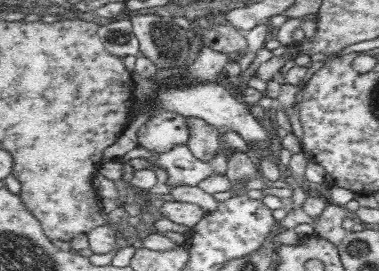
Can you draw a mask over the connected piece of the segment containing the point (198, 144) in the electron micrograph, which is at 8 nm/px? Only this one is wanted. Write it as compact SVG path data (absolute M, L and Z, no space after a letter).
M192 116L187 117L187 123L189 123L189 131L191 131L188 142L190 151L195 155L195 158L203 162L211 162L218 155L219 128Z

